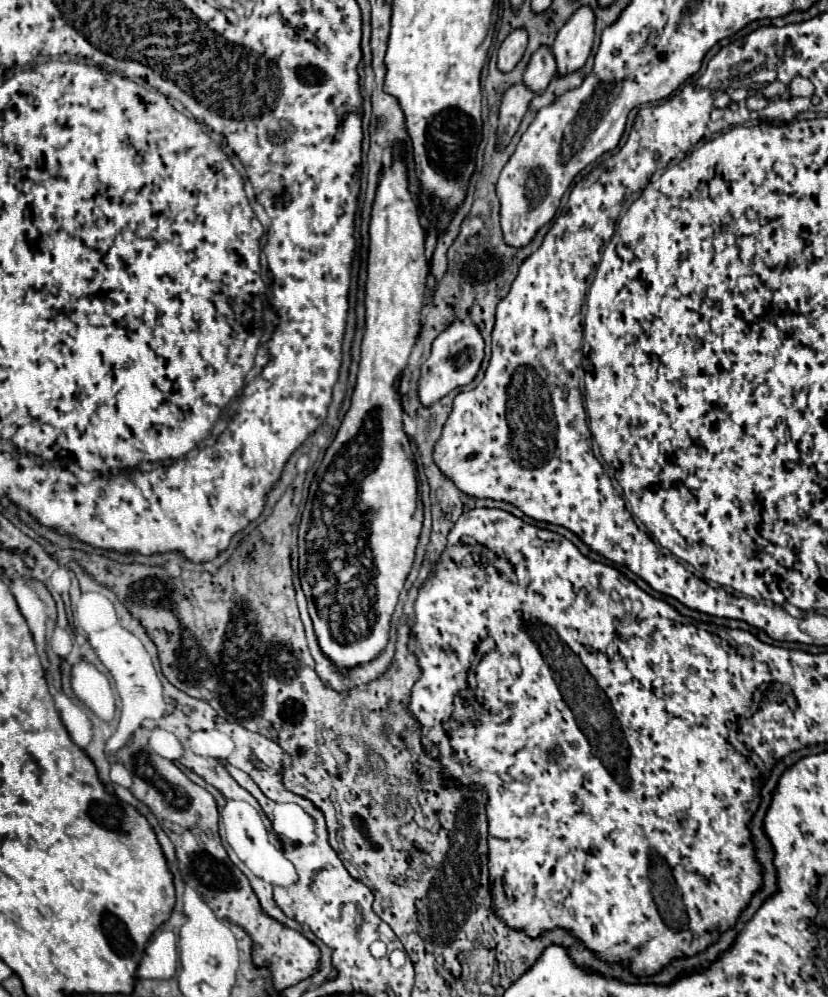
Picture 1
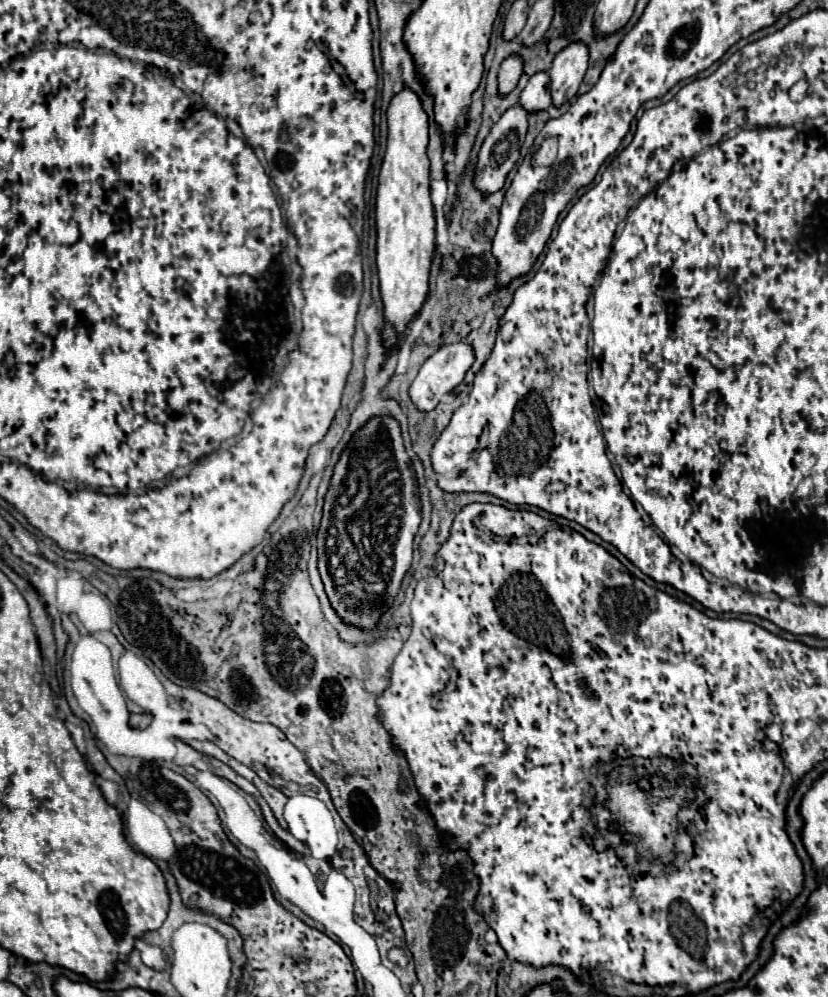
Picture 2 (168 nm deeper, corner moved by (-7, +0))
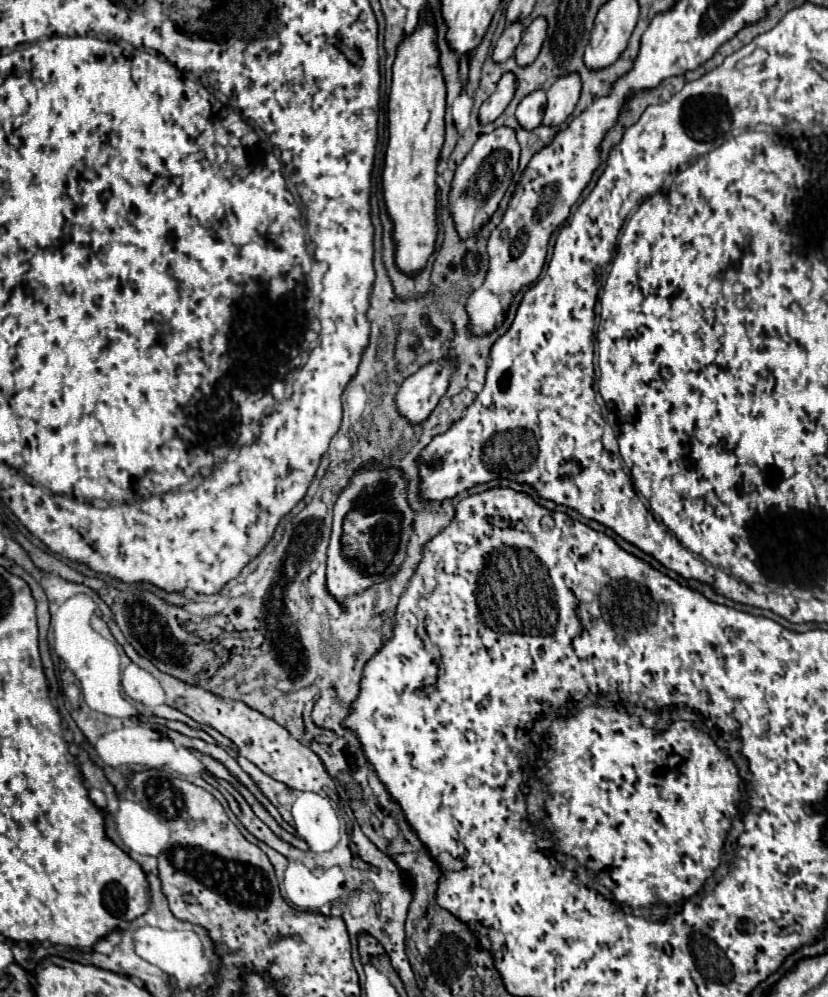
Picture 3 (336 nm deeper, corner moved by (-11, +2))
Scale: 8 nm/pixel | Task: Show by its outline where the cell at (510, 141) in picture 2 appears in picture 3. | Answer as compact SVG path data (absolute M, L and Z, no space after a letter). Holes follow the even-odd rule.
M498 127L492 133L480 135L472 151L456 169L450 191L450 213L456 221L456 231L460 233L462 239L472 237L498 209L498 203L502 201L518 169L518 157L520 145L516 141L516 131L512 127Z

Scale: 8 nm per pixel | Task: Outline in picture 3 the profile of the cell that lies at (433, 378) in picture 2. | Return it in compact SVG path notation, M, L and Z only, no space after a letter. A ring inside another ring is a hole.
M448 357L422 365L400 385L396 395L398 411L410 423L422 423L446 393L450 377L452 361L448 361Z

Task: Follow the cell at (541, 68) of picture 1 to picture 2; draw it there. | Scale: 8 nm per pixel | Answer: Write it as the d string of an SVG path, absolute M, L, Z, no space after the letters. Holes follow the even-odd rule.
M536 73L534 77L530 77L528 85L520 95L520 107L528 113L536 113L536 111L548 109L550 105L552 105L552 99L548 95L548 75Z

